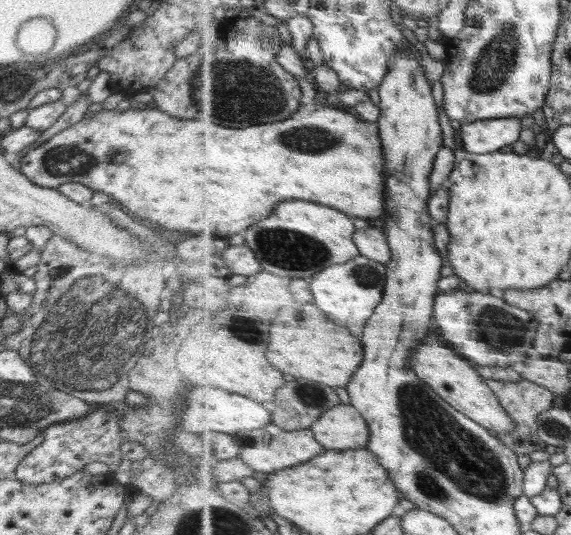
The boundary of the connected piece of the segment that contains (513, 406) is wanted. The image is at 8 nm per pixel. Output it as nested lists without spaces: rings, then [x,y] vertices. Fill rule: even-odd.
[[[522,378],[519,382],[506,382],[500,380],[487,380],[488,385],[498,394],[502,405],[506,407],[507,412],[518,422],[517,430],[511,434],[493,432],[497,438],[502,439],[507,446],[511,447],[519,456],[521,454],[533,454],[537,450],[544,450],[548,445],[547,442],[538,433],[540,426],[539,417],[551,408],[555,407],[554,391],[549,390],[546,386]]]

